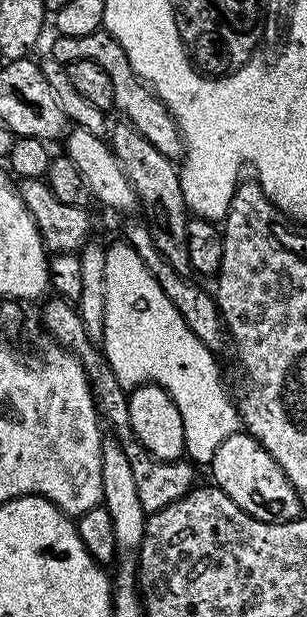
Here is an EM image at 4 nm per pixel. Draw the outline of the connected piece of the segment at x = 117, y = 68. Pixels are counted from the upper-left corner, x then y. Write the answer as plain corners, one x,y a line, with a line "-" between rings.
99,31
71,38
60,36
48,53
64,66
76,60
92,60
93,63
104,67
105,74
112,79
114,109
122,112
121,116
129,121
132,127
136,127
136,131
140,131
140,135
144,135
144,139
148,139
148,143
152,143
152,147
156,147
160,155
171,159
183,156
182,132
179,131
178,124
174,122
174,116
170,114
164,102
148,88
146,82
138,79
136,71
132,71
132,63
128,63
128,55
124,55
124,47
116,43
111,33

